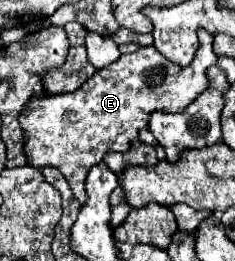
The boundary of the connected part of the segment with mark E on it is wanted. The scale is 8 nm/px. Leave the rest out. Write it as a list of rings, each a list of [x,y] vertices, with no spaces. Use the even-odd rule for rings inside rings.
[[[206,30],[198,32],[200,46],[190,66],[170,66],[154,46],[140,47],[132,54],[122,54],[108,68],[96,70],[82,88],[72,94],[34,96],[20,116],[26,138],[26,156],[30,166],[58,168],[80,204],[86,202],[84,182],[92,166],[100,164],[108,152],[126,152],[138,132],[148,128],[152,112],[182,112],[206,88],[206,70],[216,64],[218,56],[212,48],[212,38]]]

